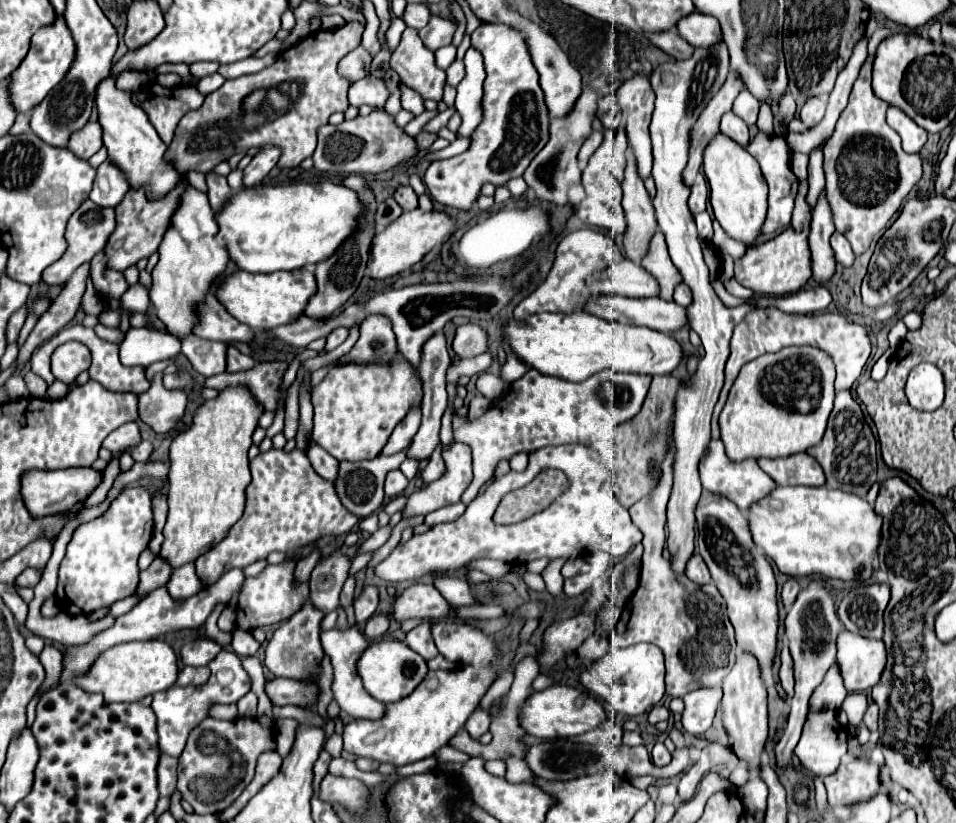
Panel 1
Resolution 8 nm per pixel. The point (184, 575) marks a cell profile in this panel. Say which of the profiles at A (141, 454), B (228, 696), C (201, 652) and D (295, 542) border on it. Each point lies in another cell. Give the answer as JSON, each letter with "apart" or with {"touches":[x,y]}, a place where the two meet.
{"A":"apart","B":"apart","C":"apart","D":{"touches":[199,575]}}

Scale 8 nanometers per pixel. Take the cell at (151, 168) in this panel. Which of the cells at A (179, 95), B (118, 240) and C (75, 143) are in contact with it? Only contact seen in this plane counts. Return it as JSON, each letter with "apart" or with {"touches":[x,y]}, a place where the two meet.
{"A":{"touches":[149,120]},"B":{"touches":[155,199]},"C":{"touches":[102,131]}}

